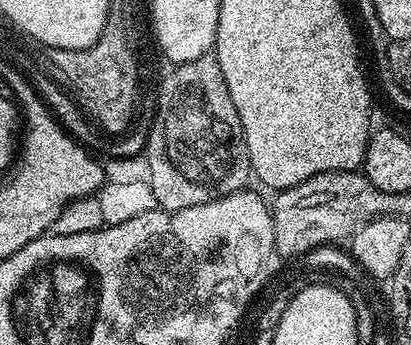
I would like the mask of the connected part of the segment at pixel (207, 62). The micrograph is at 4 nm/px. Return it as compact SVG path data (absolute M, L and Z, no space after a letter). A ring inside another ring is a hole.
M207 54L194 64L181 64L181 71L159 88L145 156L152 194L156 194L158 208L163 212L207 204L249 185L246 183L252 180L252 173L248 146L217 55Z

